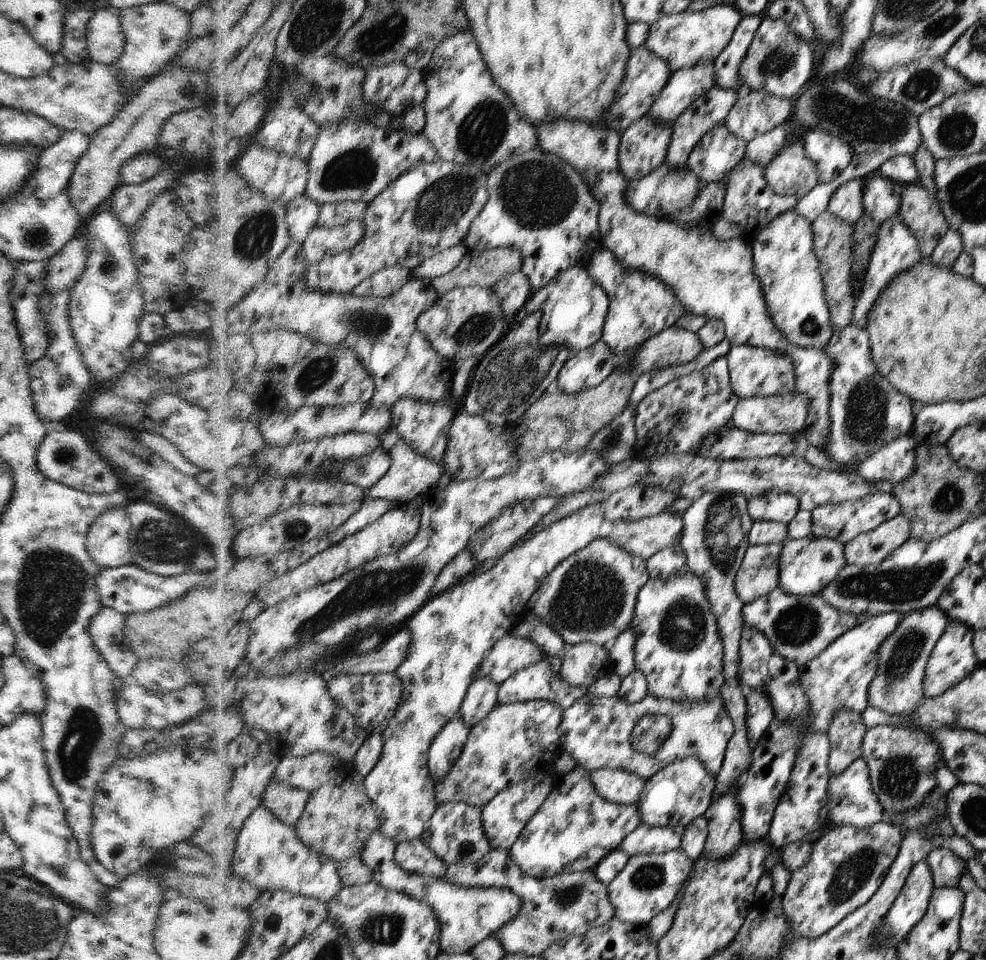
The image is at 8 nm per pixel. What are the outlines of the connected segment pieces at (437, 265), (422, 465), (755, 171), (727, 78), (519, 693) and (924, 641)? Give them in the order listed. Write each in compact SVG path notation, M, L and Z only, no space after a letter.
M460 244L456 248L438 254L438 256L432 256L424 264L420 264L418 268L413 269L414 278L425 278L433 281L436 278L450 274L462 264L466 250L465 244Z
M394 428L388 430L386 434L380 434L382 444L393 456L393 465L390 472L370 489L366 489L366 498L386 499L396 502L409 502L422 495L428 497L432 490L439 488L445 481L444 468L428 458L416 452L409 442Z
M756 162L740 163L726 176L722 217L740 226L740 238L748 244L752 244L756 234L780 217L780 214L795 210L796 204L798 204L796 196L780 196L772 188L768 188L766 175Z
M745 16L736 26L735 34L732 34L731 42L724 48L723 52L716 56L714 70L716 70L716 84L720 88L732 88L734 92L739 92L742 88L742 78L740 78L740 64L754 40L756 31L760 26L763 16Z
M542 659L515 672L506 682L499 684L497 702L508 704L547 700L566 710L585 693L586 689L569 685L560 674L552 672L550 662Z
M936 604L928 609L914 611L903 615L900 626L884 640L879 650L879 670L871 682L867 702L874 708L890 714L910 718L924 698L924 672L932 648L942 634L950 617Z

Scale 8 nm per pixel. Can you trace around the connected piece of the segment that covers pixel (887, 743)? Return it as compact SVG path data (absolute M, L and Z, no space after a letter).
M877 725L868 729L863 740L862 758L870 767L871 785L879 798L883 812L906 812L916 808L938 789L936 762L940 759L940 742L928 731L910 730L894 725Z

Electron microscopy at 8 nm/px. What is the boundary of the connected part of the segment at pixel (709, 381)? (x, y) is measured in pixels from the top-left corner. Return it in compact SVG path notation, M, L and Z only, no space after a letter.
M720 357L701 371L671 380L650 392L636 408L635 458L662 456L668 452L690 454L700 450L704 440L731 425L739 397L732 390L726 357Z

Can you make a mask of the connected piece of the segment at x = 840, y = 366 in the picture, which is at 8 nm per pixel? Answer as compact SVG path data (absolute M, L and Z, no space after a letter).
M850 324L835 332L824 350L834 360L834 370L828 384L831 390L830 434L828 444L822 450L850 473L860 458L878 452L884 444L892 444L892 440L900 436L912 436L916 405L879 374L872 354L871 334L867 330Z

